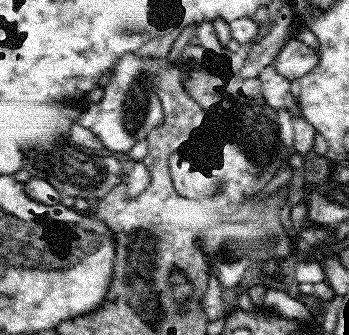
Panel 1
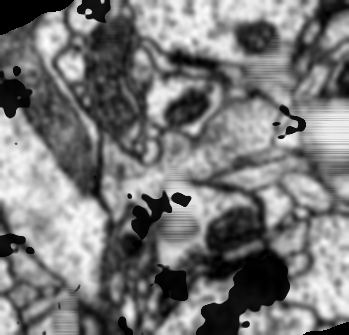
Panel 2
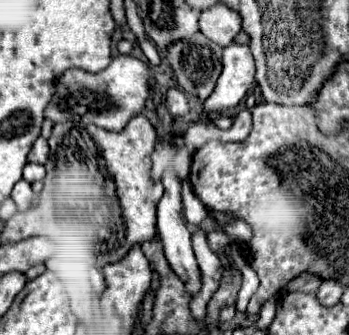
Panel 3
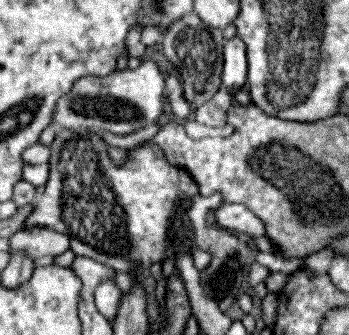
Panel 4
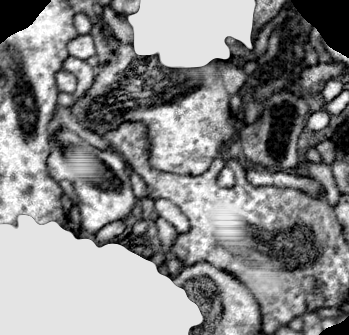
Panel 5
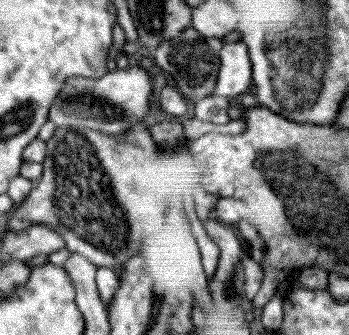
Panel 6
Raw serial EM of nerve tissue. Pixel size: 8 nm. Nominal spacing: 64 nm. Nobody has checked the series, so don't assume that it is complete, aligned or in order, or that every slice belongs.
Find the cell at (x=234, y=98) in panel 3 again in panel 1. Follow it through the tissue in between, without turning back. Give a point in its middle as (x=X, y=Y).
(x=40, y=190)

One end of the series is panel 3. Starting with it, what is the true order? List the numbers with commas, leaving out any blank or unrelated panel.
3, 6, 4, 5, 1, 2

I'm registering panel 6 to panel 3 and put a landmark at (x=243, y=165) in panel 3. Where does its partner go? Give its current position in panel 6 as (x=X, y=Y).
(x=244, y=160)

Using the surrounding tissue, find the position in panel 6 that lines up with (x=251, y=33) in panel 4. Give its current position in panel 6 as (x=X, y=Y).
(x=250, y=35)

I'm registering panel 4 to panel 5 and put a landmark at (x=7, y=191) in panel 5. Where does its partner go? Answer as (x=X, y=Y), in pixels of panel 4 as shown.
(x=67, y=36)

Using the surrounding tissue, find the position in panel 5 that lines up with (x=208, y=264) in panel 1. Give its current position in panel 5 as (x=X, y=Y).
(x=276, y=180)

